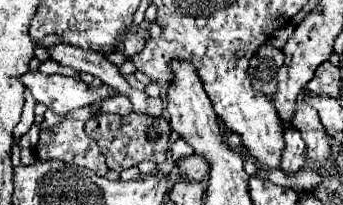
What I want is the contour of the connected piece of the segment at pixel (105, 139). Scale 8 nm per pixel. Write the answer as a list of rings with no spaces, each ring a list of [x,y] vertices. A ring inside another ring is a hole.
[[[96,113],[86,123],[86,133],[102,149],[102,155],[106,157],[106,165],[112,171],[120,173],[120,171],[124,171],[128,167],[138,165],[140,161],[152,161],[152,163],[160,165],[166,159],[168,139],[170,139],[170,125],[168,125],[166,119],[154,119],[154,117],[148,117],[148,115],[140,115],[140,113],[128,113],[128,115]],[[150,129],[158,131],[158,137],[154,141],[148,137]]]

